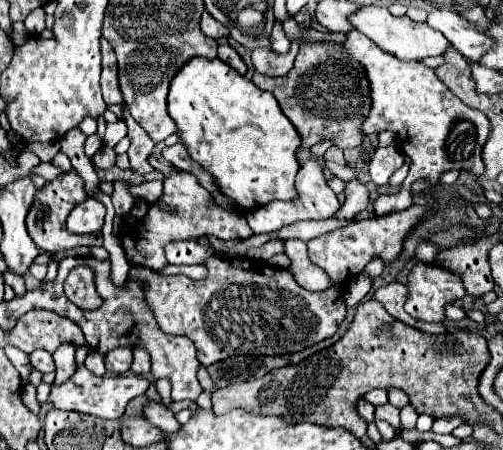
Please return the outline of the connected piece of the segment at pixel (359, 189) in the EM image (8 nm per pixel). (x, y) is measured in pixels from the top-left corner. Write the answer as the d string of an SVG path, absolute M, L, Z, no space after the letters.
M351 180L345 186L345 202L341 206L341 210L335 214L337 218L355 218L361 210L365 210L365 206L369 204L369 188L361 182L361 180Z

